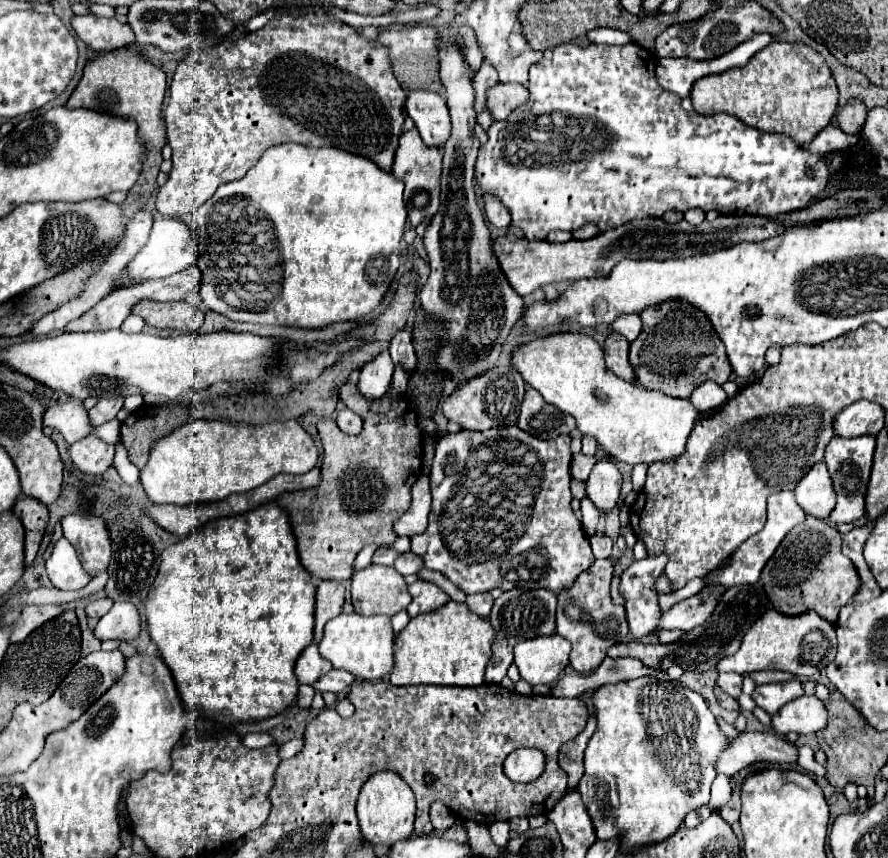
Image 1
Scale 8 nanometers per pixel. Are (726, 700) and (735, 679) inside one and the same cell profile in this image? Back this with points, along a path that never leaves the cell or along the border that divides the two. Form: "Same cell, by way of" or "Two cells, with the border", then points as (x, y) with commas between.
Two cells, with the border (717, 685), (722, 690), (724, 690), (724, 692), (727, 692), (728, 694), (730, 694), (730, 696), (733, 696), (736, 699)

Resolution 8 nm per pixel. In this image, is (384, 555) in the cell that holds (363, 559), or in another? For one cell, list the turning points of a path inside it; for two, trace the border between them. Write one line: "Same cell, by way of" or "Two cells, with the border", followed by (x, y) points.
Two cells, with the border (372, 563), (372, 558), (374, 557), (376, 550), (380, 550), (380, 548), (389, 547)

